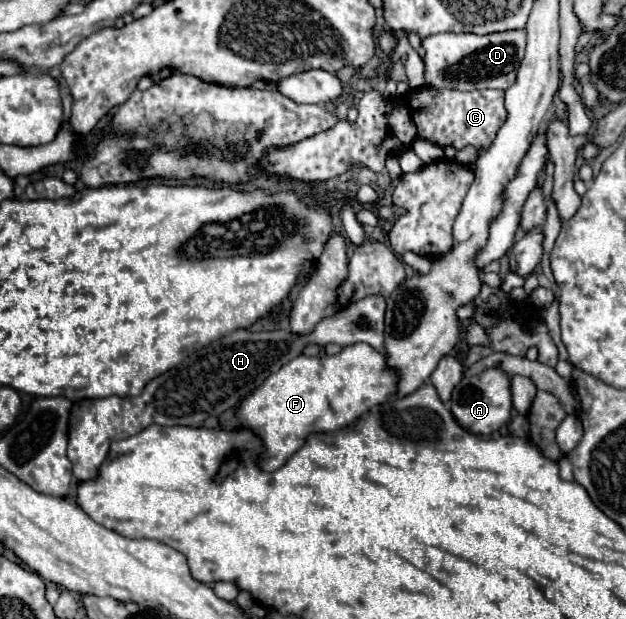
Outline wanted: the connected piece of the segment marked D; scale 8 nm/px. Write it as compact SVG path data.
M505 31L491 35L437 33L423 37L425 85L433 89L507 89L513 85L519 63L525 55L525 31Z

